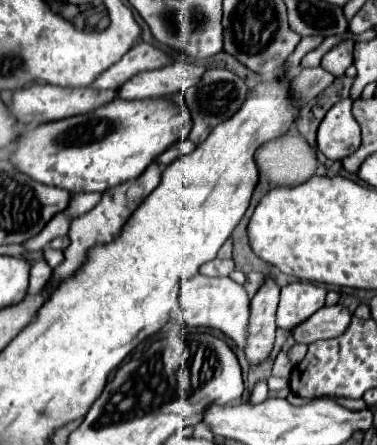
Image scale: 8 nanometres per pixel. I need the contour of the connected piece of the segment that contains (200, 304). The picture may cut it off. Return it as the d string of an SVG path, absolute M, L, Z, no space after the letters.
M196 275L180 285L180 319L188 327L208 327L230 337L238 349L244 351L250 319L250 299L242 285L234 283L230 277L204 277Z

